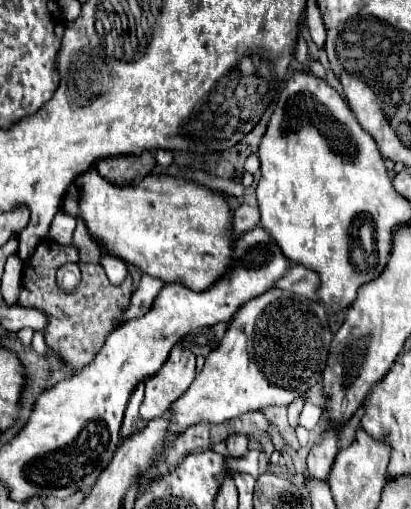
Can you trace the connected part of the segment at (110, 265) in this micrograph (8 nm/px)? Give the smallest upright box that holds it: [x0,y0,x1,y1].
[101,254,129,284]

